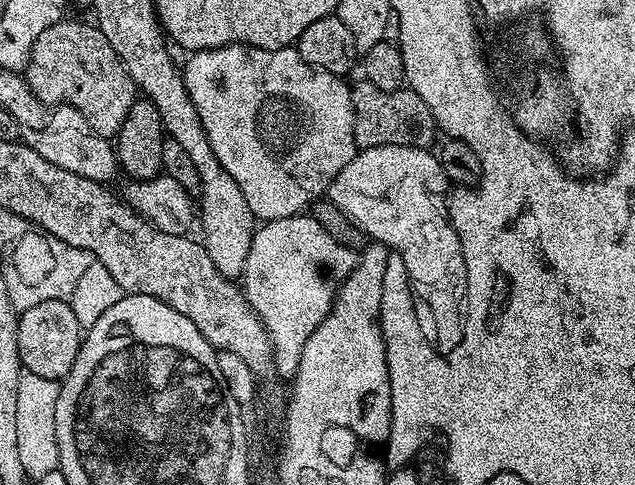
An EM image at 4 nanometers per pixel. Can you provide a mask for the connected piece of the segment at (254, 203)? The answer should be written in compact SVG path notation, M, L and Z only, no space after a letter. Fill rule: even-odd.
M229 44L225 48L194 51L188 58L190 60L183 64L186 92L190 95L195 110L198 111L199 121L206 131L207 141L210 142L211 150L215 150L215 158L219 158L223 170L227 170L231 178L238 183L239 189L243 192L258 221L296 216L302 210L308 209L314 200L328 193L329 184L337 177L339 170L343 170L343 166L347 166L347 162L351 162L351 158L357 155L359 149L353 137L353 103L349 93L350 85L342 77L331 74L327 70L313 68L307 62L303 62L296 47L263 50L253 48L251 45Z

